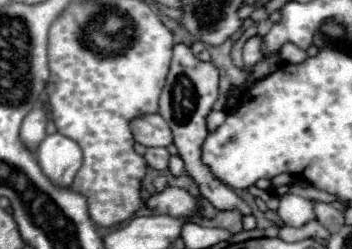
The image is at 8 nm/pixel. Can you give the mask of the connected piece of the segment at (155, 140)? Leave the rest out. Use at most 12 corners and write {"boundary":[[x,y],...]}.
{"boundary":[[160,114],[132,120],[134,140],[166,148],[174,142]]}

